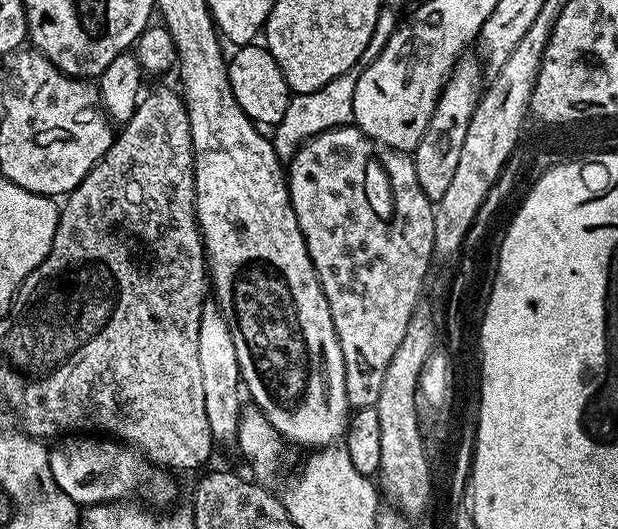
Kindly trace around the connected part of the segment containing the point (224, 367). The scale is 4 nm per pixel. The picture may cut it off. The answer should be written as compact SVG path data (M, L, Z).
M213 299L201 303L199 368L203 371L203 400L207 402L207 423L211 423L214 442L232 442L237 436L237 424L243 408L243 382L239 355L235 355L235 339L231 339L231 327L227 327L225 316Z

